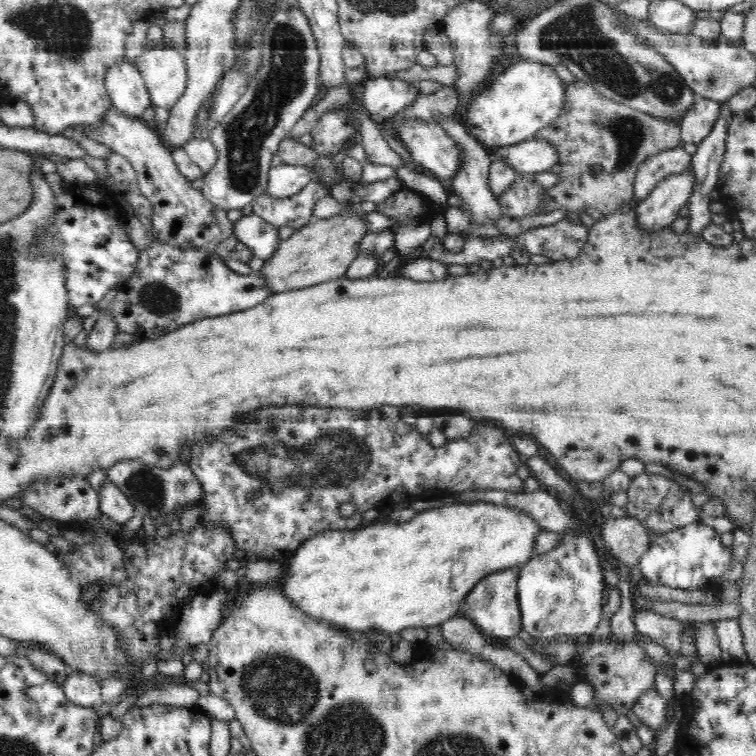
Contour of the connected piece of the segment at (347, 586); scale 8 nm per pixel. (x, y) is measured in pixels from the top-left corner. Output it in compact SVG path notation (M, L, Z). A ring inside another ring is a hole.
M468 502L458 503L440 508L430 508L416 514L406 522L395 522L394 524L386 523L367 523L360 529L356 530L328 530L322 531L314 535L310 540L305 540L296 552L292 553L289 559L284 560L286 564L286 572L283 574L282 580L276 583L281 586L283 595L296 607L299 608L306 616L309 616L316 622L332 628L342 630L342 632L350 631L378 631L385 632L388 635L394 633L402 634L408 628L424 628L440 627L446 620L456 616L460 612L460 604L465 601L468 593L478 584L485 576L494 571L499 571L511 566L522 567L533 556L536 535L542 531L534 522L534 519L519 510L514 510L508 504L494 504L493 502Z

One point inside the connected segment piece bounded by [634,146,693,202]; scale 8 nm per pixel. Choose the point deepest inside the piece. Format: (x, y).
(652, 170)

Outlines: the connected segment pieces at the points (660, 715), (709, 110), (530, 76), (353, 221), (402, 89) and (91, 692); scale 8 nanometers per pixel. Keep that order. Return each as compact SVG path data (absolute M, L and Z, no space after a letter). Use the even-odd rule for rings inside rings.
M654 689L647 690L640 698L634 703L633 711L636 716L643 722L644 725L650 727L654 734L660 729L663 729L667 701L658 691Z
M708 98L697 99L680 122L683 142L700 144L714 128L718 116L720 116L720 102Z
M523 58L499 72L471 98L465 124L469 133L482 145L515 145L532 138L554 121L563 109L565 96L565 83L551 65Z
M349 203L340 216L308 222L286 240L281 240L276 252L264 260L259 275L265 280L270 294L308 288L345 276L347 268L359 255L360 243L368 233L360 203Z
M369 76L359 84L360 99L365 110L371 114L380 114L390 120L396 112L408 108L418 100L419 88L399 79Z
M71 672L68 678L62 682L68 702L76 706L96 706L101 705L102 693L100 693L100 683L93 676L82 674L81 672Z

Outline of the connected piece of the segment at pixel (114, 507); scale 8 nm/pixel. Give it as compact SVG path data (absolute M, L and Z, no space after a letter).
M110 480L99 491L99 507L101 514L112 518L119 525L126 524L134 516L132 503Z

